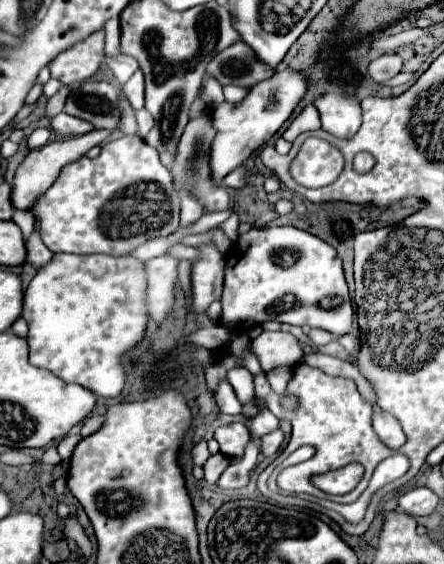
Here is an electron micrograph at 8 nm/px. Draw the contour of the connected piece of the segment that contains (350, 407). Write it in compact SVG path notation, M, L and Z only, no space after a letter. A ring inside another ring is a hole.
M296 364L292 368L292 378L288 380L288 392L298 396L298 400L300 400L300 406L298 406L296 412L284 412L280 408L280 400L274 398L274 392L272 392L265 372L254 376L254 385L255 397L258 400L264 400L266 408L278 420L286 418L286 420L292 422L294 448L290 448L290 452L294 452L298 446L304 446L304 444L312 444L316 448L316 454L310 460L296 464L296 466L290 466L290 468L280 472L278 486L286 492L292 492L292 494L306 492L306 494L326 498L326 500L332 500L332 502L342 502L342 504L354 502L360 496L360 492L368 486L368 480L370 480L376 464L380 460L384 460L386 456L394 454L392 448L378 446L378 436L372 427L372 404L366 402L360 396L356 382L350 380L350 378L332 377L318 370L318 368L310 368L306 364ZM350 462L358 462L358 464L364 466L364 478L356 486L356 490L348 492L346 496L332 496L332 494L326 494L326 492L322 492L322 490L318 490L310 484L310 476L342 468Z

